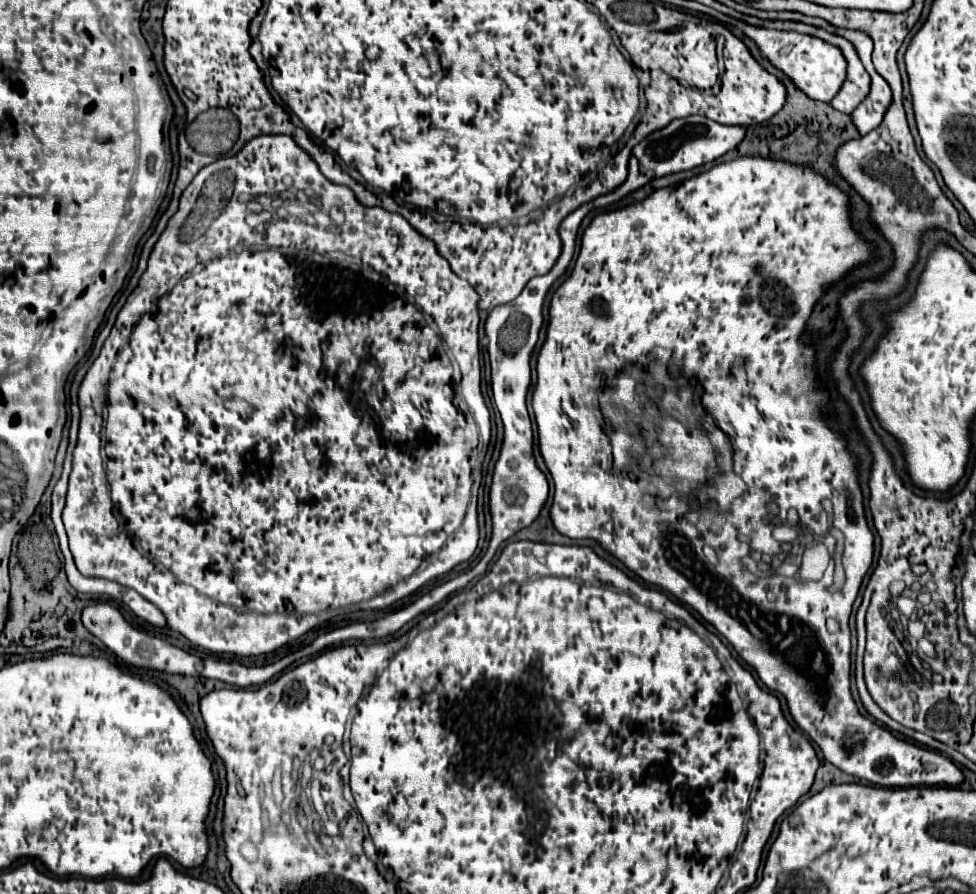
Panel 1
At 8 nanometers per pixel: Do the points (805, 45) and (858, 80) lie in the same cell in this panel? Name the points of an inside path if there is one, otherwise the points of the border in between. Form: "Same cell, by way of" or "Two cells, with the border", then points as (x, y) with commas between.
Two cells, with the border (830, 102), (830, 99), (835, 98), (839, 93), (840, 87), (843, 87), (848, 68), (843, 52), (841, 52), (838, 46), (833, 44)

